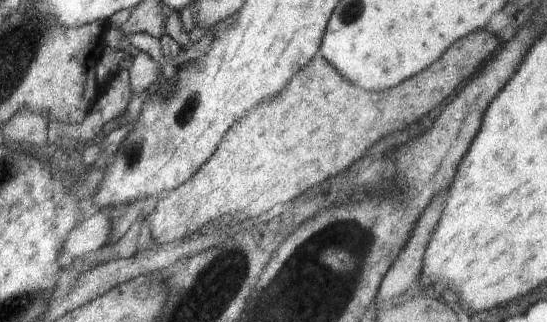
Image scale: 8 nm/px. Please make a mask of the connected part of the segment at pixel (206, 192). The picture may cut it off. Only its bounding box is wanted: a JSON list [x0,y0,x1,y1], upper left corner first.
[145,29,498,247]

